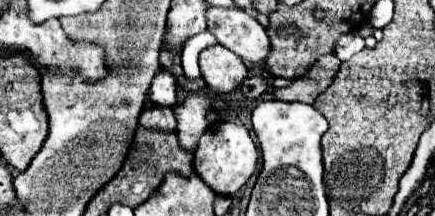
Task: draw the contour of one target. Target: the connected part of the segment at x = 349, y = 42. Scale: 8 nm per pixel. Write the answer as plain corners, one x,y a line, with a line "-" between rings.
347,33
345,37
337,40
334,53
342,61
349,60
351,55
359,53
365,47
365,39
359,33

